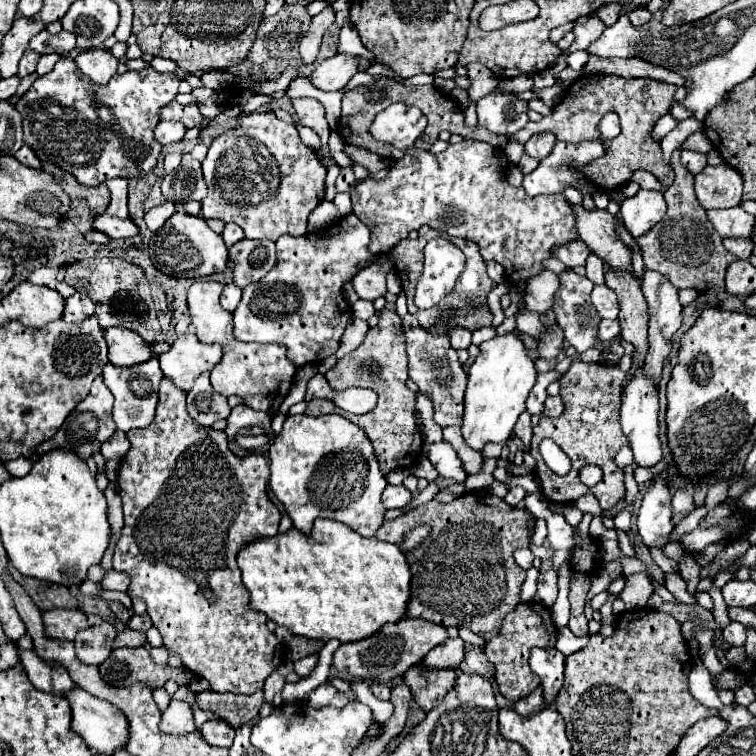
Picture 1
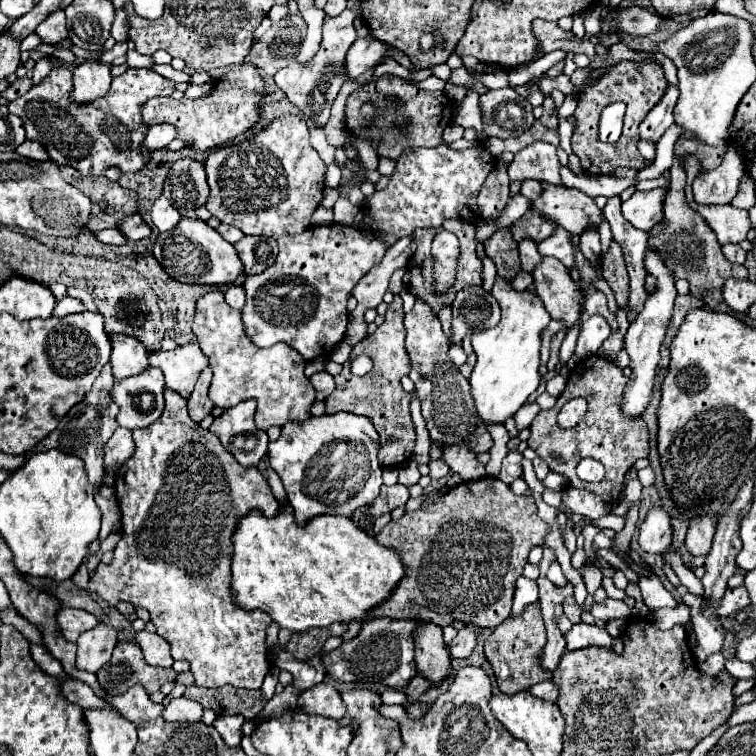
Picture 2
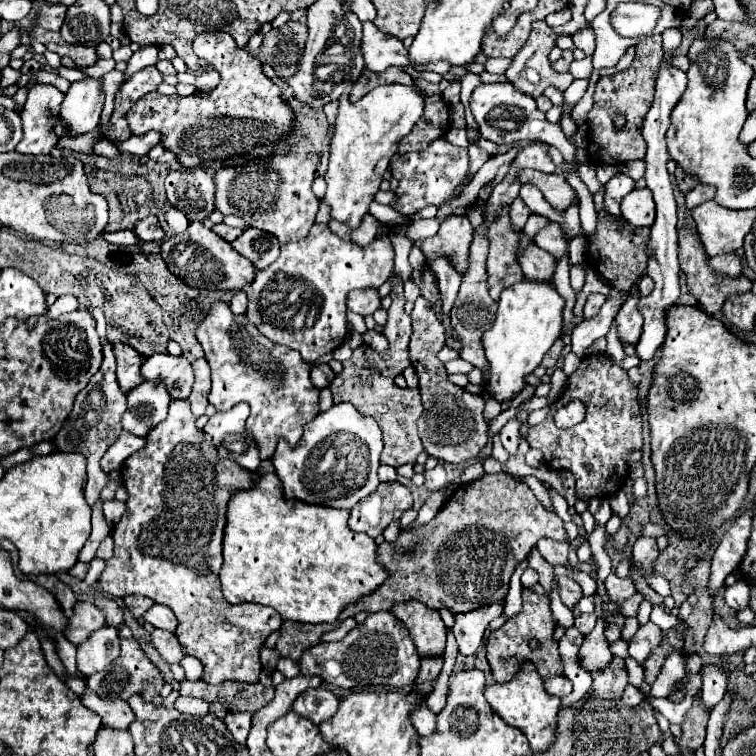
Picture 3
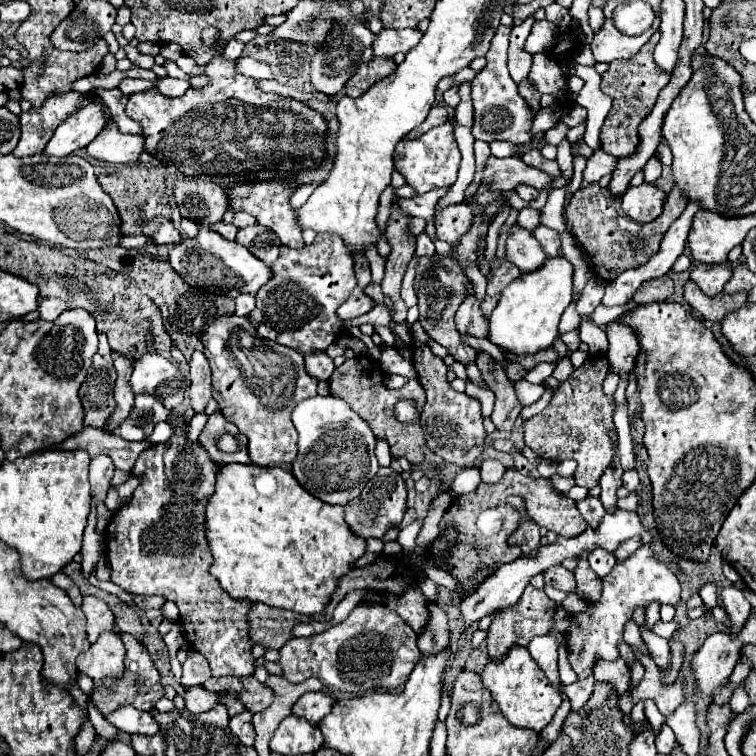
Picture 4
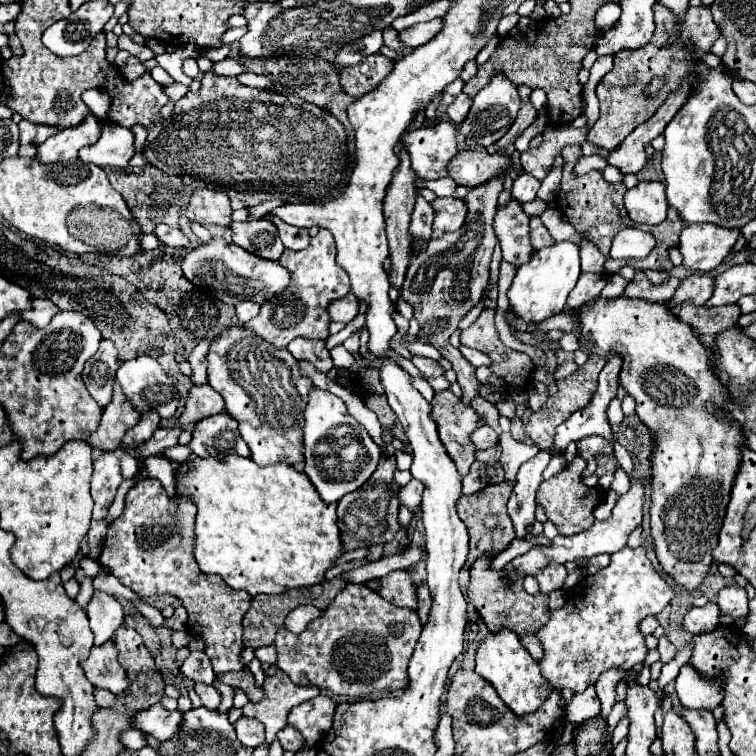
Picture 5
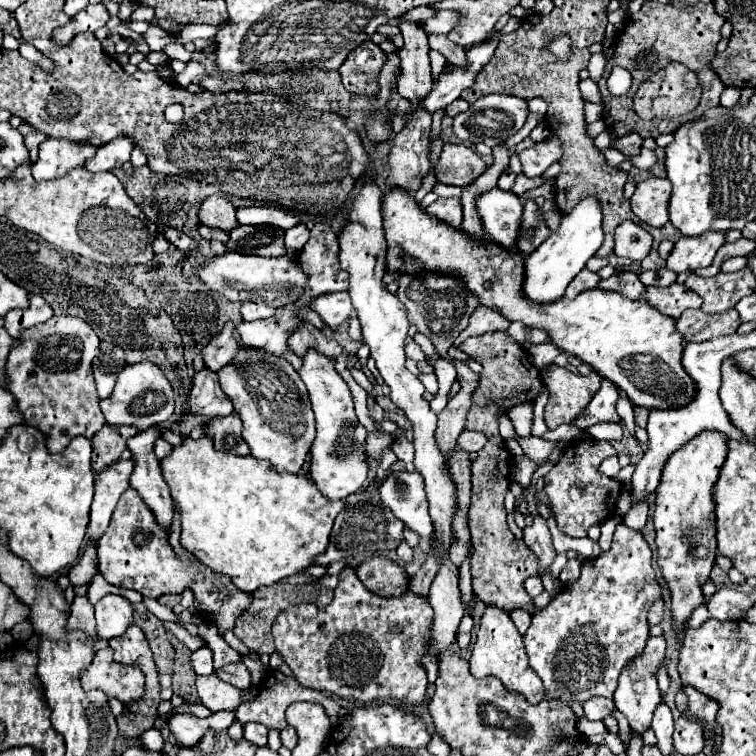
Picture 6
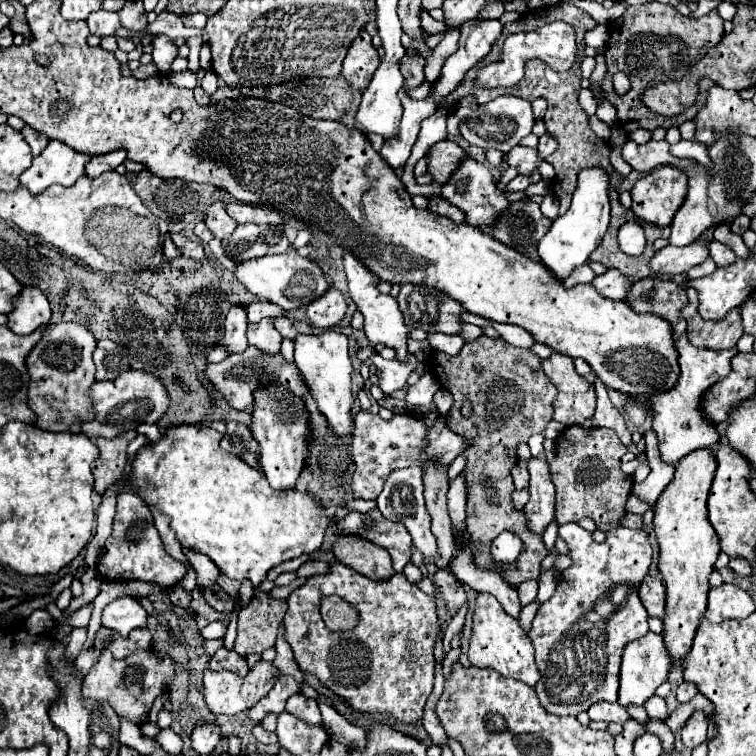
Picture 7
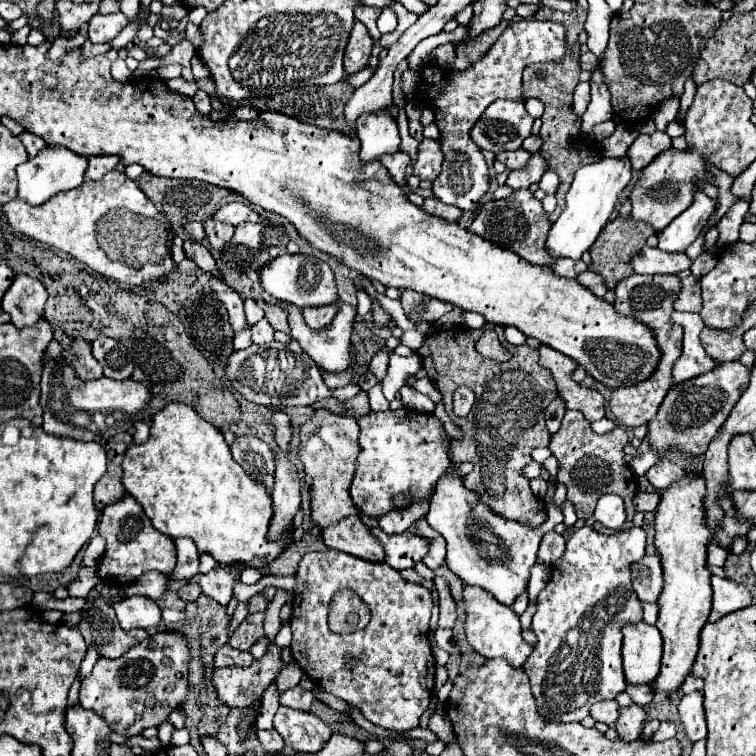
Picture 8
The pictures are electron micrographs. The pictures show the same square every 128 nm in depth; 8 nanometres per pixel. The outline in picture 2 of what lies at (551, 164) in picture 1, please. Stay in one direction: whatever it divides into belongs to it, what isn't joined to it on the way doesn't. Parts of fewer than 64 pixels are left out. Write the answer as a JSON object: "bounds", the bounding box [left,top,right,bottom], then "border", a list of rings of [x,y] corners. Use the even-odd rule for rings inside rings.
{"bounds":[520,180,542,202],"border":[[[526,180],[526,182],[522,182],[522,190],[520,192],[522,192],[524,198],[528,198],[530,202],[534,202],[540,196],[542,186],[540,186],[538,180]]]}

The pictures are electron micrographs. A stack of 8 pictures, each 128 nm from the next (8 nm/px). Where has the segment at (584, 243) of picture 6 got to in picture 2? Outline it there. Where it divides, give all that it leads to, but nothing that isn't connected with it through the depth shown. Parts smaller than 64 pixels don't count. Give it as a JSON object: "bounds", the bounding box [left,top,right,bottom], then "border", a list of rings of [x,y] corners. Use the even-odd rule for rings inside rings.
{"bounds":[470,278,552,422],"border":[[[496,278],[492,296],[498,300],[502,308],[502,320],[498,326],[490,330],[472,334],[472,348],[478,356],[478,362],[472,370],[470,386],[480,418],[484,422],[504,422],[508,416],[514,416],[518,412],[524,400],[540,384],[538,366],[540,366],[542,332],[552,318],[542,306],[542,300],[538,298],[536,292],[532,290],[518,292],[500,278]]]}

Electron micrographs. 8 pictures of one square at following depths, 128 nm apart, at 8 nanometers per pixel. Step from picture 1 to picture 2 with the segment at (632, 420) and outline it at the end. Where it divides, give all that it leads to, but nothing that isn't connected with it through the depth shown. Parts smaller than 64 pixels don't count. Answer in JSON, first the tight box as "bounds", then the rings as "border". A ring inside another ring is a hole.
{"bounds":[620,246,678,418],"border":[[[646,246],[646,254],[644,254],[644,266],[648,270],[648,274],[652,274],[656,278],[656,290],[654,294],[648,296],[644,310],[638,314],[638,318],[630,324],[628,332],[626,332],[626,352],[630,356],[630,368],[632,368],[632,376],[630,382],[624,390],[624,398],[620,402],[622,412],[630,418],[642,416],[642,412],[646,410],[648,402],[650,402],[650,394],[652,394],[652,384],[654,384],[654,370],[658,366],[660,360],[660,344],[664,342],[666,330],[672,322],[672,312],[674,312],[674,300],[678,296],[676,286],[674,286],[674,274],[670,274],[670,268],[666,266],[666,260],[662,258],[662,254],[658,254],[658,250],[654,250],[654,246]]]}

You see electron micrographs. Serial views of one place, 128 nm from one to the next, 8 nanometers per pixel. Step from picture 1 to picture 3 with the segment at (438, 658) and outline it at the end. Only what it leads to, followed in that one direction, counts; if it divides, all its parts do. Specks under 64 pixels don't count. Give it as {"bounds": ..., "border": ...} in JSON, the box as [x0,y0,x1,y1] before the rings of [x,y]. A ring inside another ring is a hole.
{"bounds":[452,600,504,656],"border":[[[504,600],[496,602],[494,606],[484,606],[482,610],[456,614],[456,624],[452,626],[452,632],[456,636],[456,642],[462,654],[468,656],[478,650],[478,646],[482,644],[484,630],[494,618],[502,614],[502,610],[504,610]]]}

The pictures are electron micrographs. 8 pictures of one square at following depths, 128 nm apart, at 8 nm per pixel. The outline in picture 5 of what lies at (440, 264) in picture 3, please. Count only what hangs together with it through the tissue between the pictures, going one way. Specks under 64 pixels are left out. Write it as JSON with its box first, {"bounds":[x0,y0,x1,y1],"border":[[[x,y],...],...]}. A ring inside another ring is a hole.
{"bounds":[410,188,432,238],"border":[[[418,188],[418,196],[416,196],[416,206],[412,212],[412,224],[410,224],[410,234],[420,234],[420,238],[432,238],[432,206],[430,202],[426,202],[420,196]]]}

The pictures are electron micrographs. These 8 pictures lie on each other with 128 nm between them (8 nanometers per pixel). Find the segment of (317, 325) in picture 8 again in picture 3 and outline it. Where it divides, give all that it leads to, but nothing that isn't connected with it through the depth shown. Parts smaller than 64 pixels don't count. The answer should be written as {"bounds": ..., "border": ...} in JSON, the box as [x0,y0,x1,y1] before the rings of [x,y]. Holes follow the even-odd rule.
{"bounds":[348,290,380,316],"border":[[[352,290],[348,294],[348,310],[356,312],[360,316],[374,314],[380,308],[380,296],[376,290]]]}

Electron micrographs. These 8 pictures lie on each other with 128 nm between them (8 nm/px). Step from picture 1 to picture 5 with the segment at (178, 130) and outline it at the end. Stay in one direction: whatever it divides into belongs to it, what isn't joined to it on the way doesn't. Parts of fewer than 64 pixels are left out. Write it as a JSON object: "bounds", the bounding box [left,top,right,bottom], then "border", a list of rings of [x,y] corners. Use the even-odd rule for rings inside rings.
{"bounds":[80,126,134,168],"border":[[[106,126],[96,144],[80,150],[80,160],[96,166],[124,168],[134,156],[134,132],[122,126]]]}

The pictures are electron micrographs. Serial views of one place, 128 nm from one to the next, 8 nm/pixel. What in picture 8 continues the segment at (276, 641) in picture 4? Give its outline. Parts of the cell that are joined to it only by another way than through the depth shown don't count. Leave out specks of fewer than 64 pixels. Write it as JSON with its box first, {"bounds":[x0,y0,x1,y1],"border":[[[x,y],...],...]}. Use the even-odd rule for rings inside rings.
{"bounds":[228,590,370,650],"border":[[[338,590],[330,602],[328,624],[334,632],[350,634],[362,630],[370,622],[370,610],[352,590]],[[254,614],[242,620],[242,624],[234,630],[234,634],[230,636],[228,644],[238,648],[238,650],[250,650],[250,646],[260,640],[264,636],[262,630],[262,614]]]}

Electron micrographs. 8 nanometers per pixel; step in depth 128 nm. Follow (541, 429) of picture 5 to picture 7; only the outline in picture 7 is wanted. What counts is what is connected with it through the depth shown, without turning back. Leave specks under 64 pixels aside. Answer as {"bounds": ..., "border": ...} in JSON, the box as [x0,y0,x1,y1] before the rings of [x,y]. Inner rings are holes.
{"bounds":[542,352,596,426],"border":[[[554,352],[550,358],[542,360],[542,370],[558,388],[558,396],[554,400],[554,420],[570,426],[582,424],[594,416],[596,392],[582,376],[576,374],[574,362],[568,356]]]}

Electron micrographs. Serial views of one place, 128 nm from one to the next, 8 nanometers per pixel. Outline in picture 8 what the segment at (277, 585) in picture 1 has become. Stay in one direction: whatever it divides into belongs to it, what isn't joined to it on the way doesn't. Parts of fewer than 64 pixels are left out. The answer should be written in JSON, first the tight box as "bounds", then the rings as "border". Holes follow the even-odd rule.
{"bounds":[122,402,432,568],"border":[[[170,402],[154,414],[148,440],[144,444],[128,446],[122,470],[122,484],[126,492],[142,504],[146,516],[158,532],[170,538],[192,538],[198,552],[210,552],[220,564],[238,562],[260,568],[278,558],[278,554],[290,544],[290,536],[278,542],[266,540],[272,516],[272,500],[266,488],[254,484],[244,468],[232,458],[232,452],[224,442],[222,432],[214,424],[206,422],[192,406],[186,406],[186,402]],[[432,494],[428,500],[422,500],[422,502],[414,503],[406,510],[393,510],[388,512],[378,519],[379,526],[389,535],[404,532],[419,518],[426,516],[429,511],[431,497]]]}

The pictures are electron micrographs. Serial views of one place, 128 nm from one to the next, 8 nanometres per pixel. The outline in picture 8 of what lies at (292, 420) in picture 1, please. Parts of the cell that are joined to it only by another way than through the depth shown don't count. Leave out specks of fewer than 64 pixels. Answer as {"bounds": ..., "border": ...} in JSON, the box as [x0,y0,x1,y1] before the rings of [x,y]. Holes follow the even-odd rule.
{"bounds":[284,304,356,372],"border":[[[286,304],[284,306],[286,312],[288,312],[288,322],[290,322],[290,336],[294,340],[298,340],[298,344],[314,358],[314,362],[328,370],[328,372],[340,372],[340,370],[346,370],[348,364],[350,364],[350,354],[348,354],[348,346],[350,346],[350,334],[352,334],[352,324],[354,324],[354,318],[356,318],[356,306],[350,306],[350,304],[340,304],[340,310],[338,314],[334,316],[332,324],[326,326],[324,330],[312,330],[306,326],[304,318],[302,318],[302,310],[298,306],[290,306]]]}

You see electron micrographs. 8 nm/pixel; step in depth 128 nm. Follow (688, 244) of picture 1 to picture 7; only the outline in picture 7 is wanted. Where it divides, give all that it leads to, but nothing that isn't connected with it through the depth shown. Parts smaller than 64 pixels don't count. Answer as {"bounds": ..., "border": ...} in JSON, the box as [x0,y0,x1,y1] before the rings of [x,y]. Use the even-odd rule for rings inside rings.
{"bounds":[682,288,742,350],"border":[[[686,288],[688,292],[688,306],[682,308],[682,316],[688,322],[688,340],[698,348],[708,350],[730,350],[736,346],[742,330],[742,316],[740,308],[734,308],[724,320],[710,322],[702,320],[698,313],[698,294],[694,288]]]}

